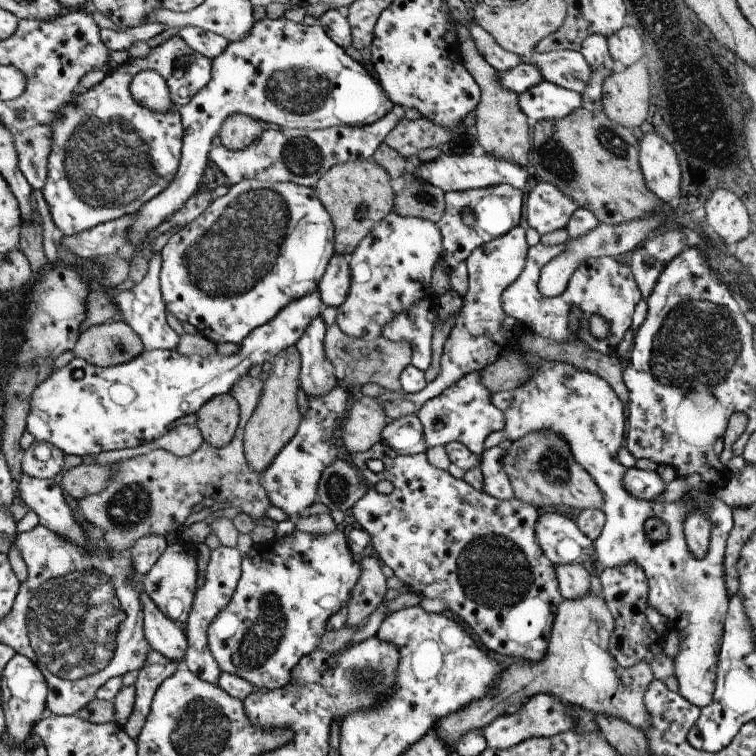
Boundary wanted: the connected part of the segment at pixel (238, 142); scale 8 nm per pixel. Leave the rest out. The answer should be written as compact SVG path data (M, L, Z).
M231 114L222 121L219 136L221 144L230 150L242 150L250 146L268 126L247 114Z

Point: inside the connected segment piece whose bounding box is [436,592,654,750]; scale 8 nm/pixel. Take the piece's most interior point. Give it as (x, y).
(577, 668)

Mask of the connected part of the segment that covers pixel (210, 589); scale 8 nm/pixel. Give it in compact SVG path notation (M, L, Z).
M222 545L215 550L211 550L210 560L205 570L206 574L204 574L204 585L202 588L197 589L192 603L192 610L190 610L188 620L186 621L185 635L188 641L188 648L186 649L183 665L198 678L216 686L219 686L221 670L216 659L212 656L211 650L208 648L207 630L214 618L228 606L241 577L242 561L243 555L236 547L232 548Z

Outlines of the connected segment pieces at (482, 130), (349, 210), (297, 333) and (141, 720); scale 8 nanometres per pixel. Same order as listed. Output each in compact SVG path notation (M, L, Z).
M461 23L455 24L458 32L458 42L460 60L466 67L466 70L474 77L481 90L479 105L474 112L476 123L473 129L475 134L475 144L479 151L487 155L507 160L524 168L530 168L529 152L530 128L528 127L527 116L520 110L518 95L515 92L506 90L498 82L498 73L492 68L486 59L478 52L473 38L469 34L469 28Z
M372 158L363 161L348 161L334 165L316 183L320 202L330 213L335 228L335 252L338 255L352 254L360 241L395 205L395 192L390 185L391 176Z
M318 288L305 297L291 300L272 320L254 329L239 346L238 354L225 357L219 353L213 355L181 355L177 349L154 349L143 351L128 362L99 367L91 365L84 359L73 359L69 364L52 372L51 375L38 385L31 396L30 412L27 416L26 431L34 436L36 442L50 443L57 446L65 454L74 454L83 459L93 459L105 450L118 450L121 448L136 448L142 443L155 441L164 436L173 422L197 414L198 409L212 397L229 393L234 383L241 376L248 374L256 364L272 362L280 351L296 346L300 337L305 333L308 325L320 317L321 296Z
M150 649L144 664L141 666L138 679L135 682L135 705L123 729L135 741L145 725L151 709L153 696L159 684L175 673L180 666L176 661L162 656L154 649Z

